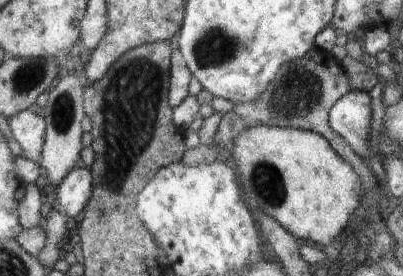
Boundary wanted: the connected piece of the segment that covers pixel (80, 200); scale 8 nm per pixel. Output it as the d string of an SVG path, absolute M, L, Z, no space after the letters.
M74 167L55 188L52 202L67 218L75 218L92 196L93 176L89 168Z

